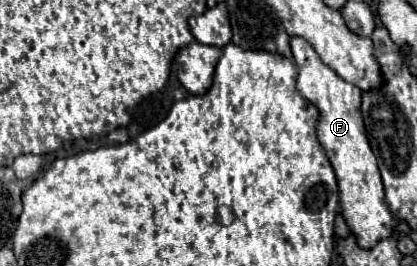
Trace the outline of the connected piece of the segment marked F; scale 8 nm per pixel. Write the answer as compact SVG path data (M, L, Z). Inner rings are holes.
M293 36L291 50L293 50L295 66L299 70L297 90L305 100L309 100L319 110L317 138L325 148L327 158L337 176L337 184L341 192L341 212L347 220L349 230L355 232L355 236L359 236L359 244L363 244L363 248L371 248L375 240L381 240L383 236L391 236L391 228L395 228L395 218L385 204L385 192L377 168L377 158L365 136L363 118L359 112L361 90L355 84L345 82L335 70L323 64L319 54L313 50L313 46L307 40Z

